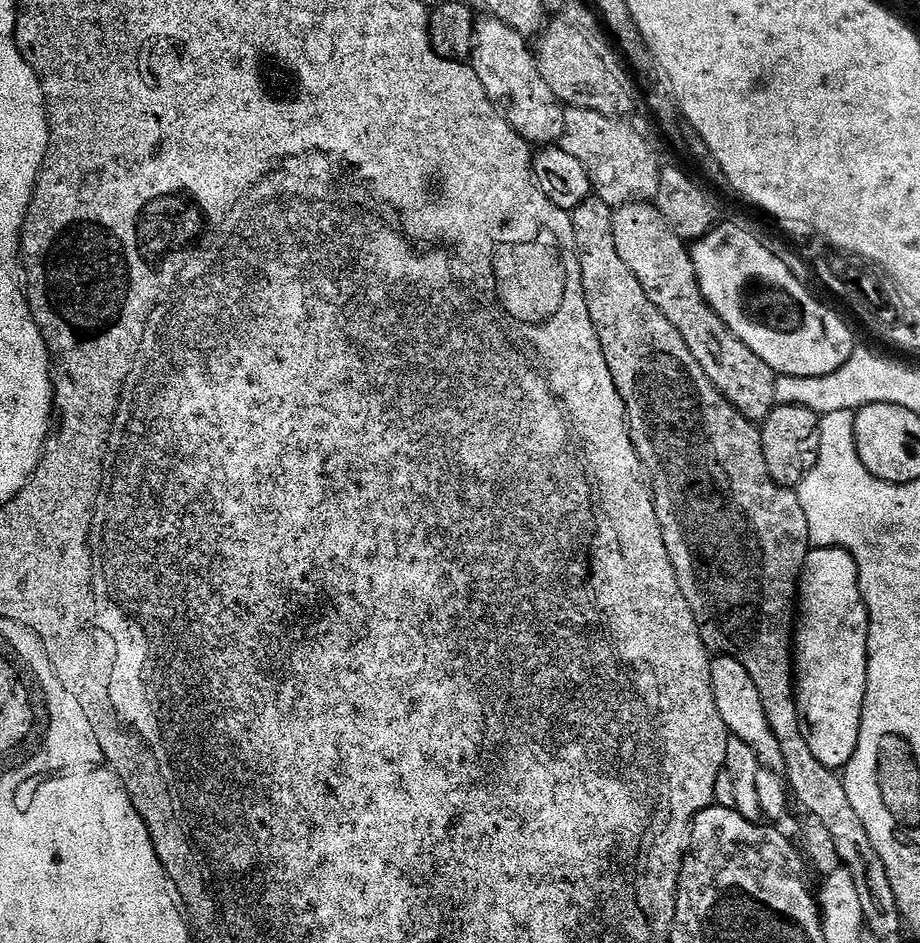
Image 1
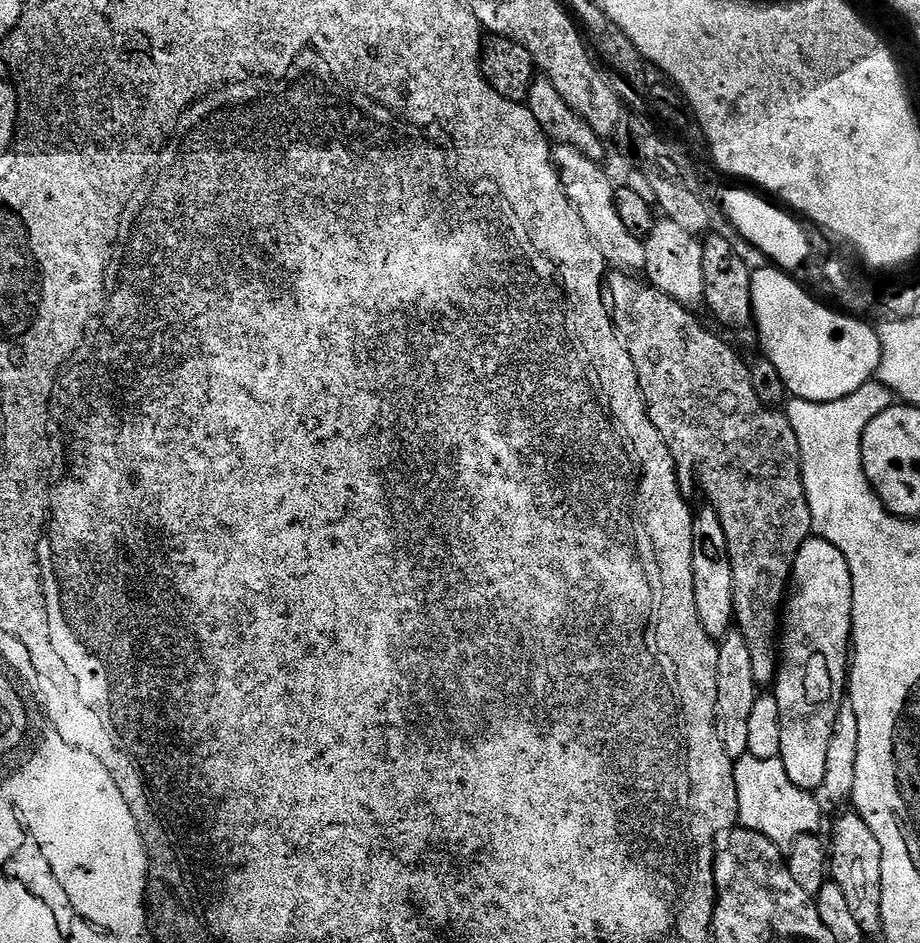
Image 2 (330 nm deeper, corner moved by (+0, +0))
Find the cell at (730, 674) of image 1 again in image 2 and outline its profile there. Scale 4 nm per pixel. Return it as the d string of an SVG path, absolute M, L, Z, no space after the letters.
M704 506L701 508L701 512L697 511L692 518L692 529L694 530L694 606L698 606L698 622L702 622L702 630L706 630L706 634L710 634L712 640L720 642L729 632L733 631L736 619L736 611L734 610L734 566L730 566L730 546L726 542L726 530L722 530L722 522L718 518L718 514L710 507Z

